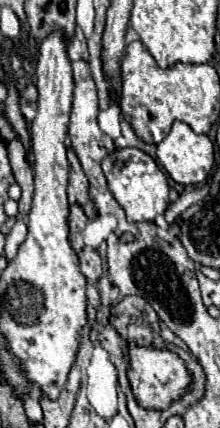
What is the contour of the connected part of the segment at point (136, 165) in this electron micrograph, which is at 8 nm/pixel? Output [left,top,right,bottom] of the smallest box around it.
[102,148,170,222]

